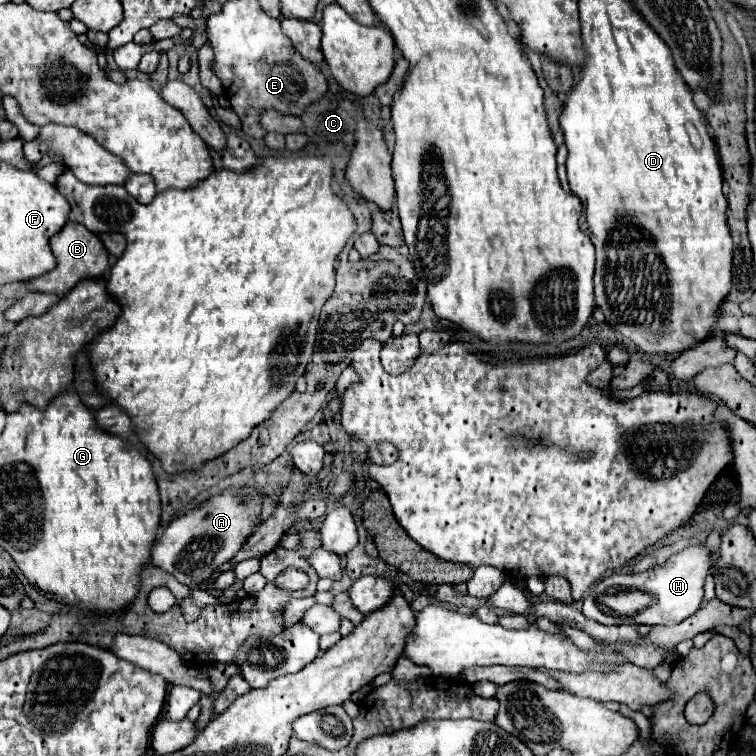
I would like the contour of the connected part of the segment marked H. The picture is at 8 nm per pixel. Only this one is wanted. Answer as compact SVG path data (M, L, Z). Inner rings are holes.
M700 544L700 546L690 546L684 552L672 556L666 564L654 566L654 568L650 568L646 572L640 572L640 574L614 572L610 576L598 580L590 588L590 592L588 592L588 596L586 596L584 604L582 604L582 614L586 618L590 618L590 620L600 622L600 624L650 624L650 626L674 626L674 624L680 624L682 620L686 620L688 616L692 616L700 608L700 604L704 600L704 578L708 576L710 566L712 566L710 550L704 544ZM632 588L650 590L654 594L654 604L644 608L642 612L634 614L634 616L618 616L614 610L610 610L604 604L606 594L616 594L620 590L632 590Z

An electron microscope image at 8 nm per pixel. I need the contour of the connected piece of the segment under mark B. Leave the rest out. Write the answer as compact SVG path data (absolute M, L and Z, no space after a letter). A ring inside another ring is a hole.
M68 222L56 236L52 236L50 246L52 246L52 252L54 252L54 256L58 260L58 266L54 270L50 270L48 274L26 282L26 286L30 290L36 290L36 292L52 292L52 294L64 296L66 292L70 292L84 278L92 278L92 280L104 278L106 276L106 270L110 268L110 254L104 248L100 236L94 234L94 232L90 232L88 228L84 228L82 224Z

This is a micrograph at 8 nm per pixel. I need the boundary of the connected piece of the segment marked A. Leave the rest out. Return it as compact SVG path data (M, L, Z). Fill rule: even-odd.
M232 484L224 488L220 494L208 498L204 504L174 518L170 526L164 530L162 538L154 542L152 564L158 568L164 568L170 574L176 574L176 578L192 590L190 596L181 602L181 609L186 620L196 620L202 608L209 604L222 604L207 590L201 590L200 584L208 580L214 574L214 570L218 570L222 564L230 562L234 554L242 548L242 544L262 524L260 520L262 498L264 498L264 488L260 484ZM242 494L248 496L246 502L240 500Z

